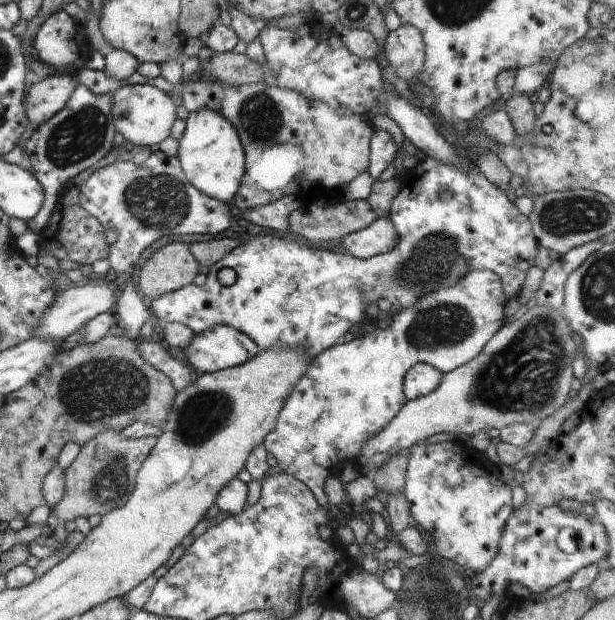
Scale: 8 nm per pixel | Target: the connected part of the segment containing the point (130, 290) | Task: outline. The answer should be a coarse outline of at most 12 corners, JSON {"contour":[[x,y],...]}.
{"contour":[[127,279],[114,312],[134,339],[149,319],[148,302],[137,289]]}

